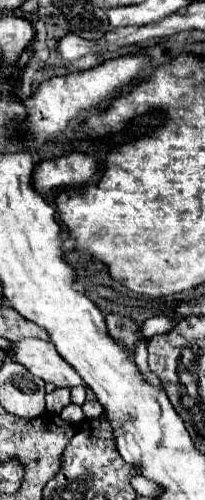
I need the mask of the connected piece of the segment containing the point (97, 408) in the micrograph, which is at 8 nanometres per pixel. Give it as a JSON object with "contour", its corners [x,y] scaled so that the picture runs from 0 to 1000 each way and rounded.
{"contour":[[[420,800],[395,812],[420,838],[468,838],[498,824],[502,816],[493,808],[468,800]]]}

